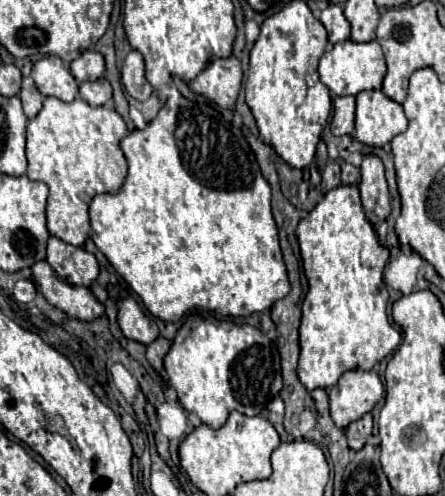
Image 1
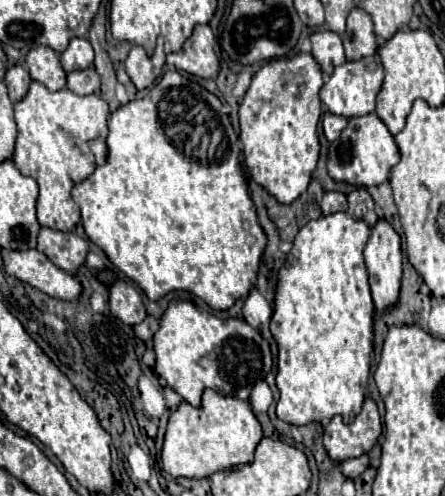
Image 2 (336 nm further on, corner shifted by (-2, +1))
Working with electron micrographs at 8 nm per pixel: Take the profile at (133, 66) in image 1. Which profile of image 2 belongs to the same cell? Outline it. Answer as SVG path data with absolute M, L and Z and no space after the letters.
M134 45L126 59L126 73L130 75L132 83L138 89L146 89L154 85L154 81L158 79L162 65L164 65L164 47L156 45L154 55L150 57L144 47Z

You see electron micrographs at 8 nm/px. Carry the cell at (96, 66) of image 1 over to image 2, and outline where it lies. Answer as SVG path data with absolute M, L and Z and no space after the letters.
M72 37L68 49L60 55L60 63L66 73L70 71L80 71L90 67L94 61L94 51L88 39L84 37Z

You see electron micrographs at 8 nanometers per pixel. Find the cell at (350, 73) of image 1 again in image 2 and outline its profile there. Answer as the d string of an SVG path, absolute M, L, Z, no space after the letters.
M378 55L364 57L360 61L346 61L344 65L334 69L334 73L328 77L324 87L320 89L320 101L334 115L342 115L346 119L362 117L374 111L376 95L382 87L382 81L384 81L384 69L382 69Z

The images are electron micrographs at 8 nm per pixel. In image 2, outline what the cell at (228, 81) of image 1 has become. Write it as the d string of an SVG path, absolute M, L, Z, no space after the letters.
M196 25L192 37L182 45L182 49L170 55L170 63L178 71L186 71L196 77L216 77L218 59L214 55L214 45L216 39L212 29L208 25Z

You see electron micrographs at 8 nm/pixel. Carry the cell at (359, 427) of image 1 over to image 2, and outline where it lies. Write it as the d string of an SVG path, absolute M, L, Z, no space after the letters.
M362 455L358 459L348 459L340 465L342 473L348 477L348 479L356 479L360 473L364 473L364 469L368 467L368 455Z

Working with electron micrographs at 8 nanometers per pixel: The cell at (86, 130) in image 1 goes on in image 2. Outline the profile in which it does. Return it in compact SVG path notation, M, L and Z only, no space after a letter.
M32 81L26 97L14 103L18 137L12 163L22 175L38 183L36 211L42 227L70 231L80 221L80 207L74 205L70 191L106 161L108 115L108 103L98 95L80 97L68 89L52 93L38 81Z

